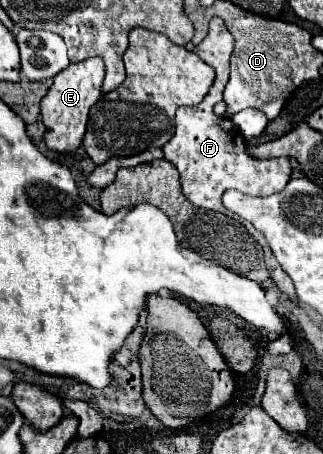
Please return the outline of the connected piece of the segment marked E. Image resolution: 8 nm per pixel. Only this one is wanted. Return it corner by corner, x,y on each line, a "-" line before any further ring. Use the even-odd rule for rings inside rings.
99,57
85,59
81,63
71,63
59,75
55,75
53,85
41,99
41,119
45,125
45,145
53,151
75,151
85,135
85,125
91,105
101,97
101,81
105,77
105,65

